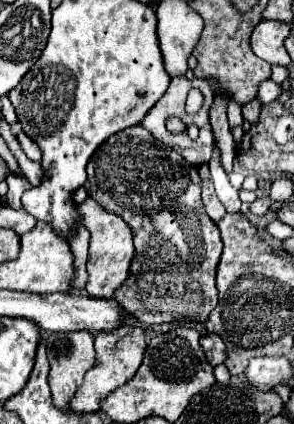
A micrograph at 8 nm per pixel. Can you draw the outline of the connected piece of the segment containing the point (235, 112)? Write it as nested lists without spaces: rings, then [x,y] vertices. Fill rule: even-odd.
[[[232,99],[228,101],[227,117],[230,125],[230,130],[232,130],[236,126],[242,125],[244,122],[244,118],[241,112],[241,106]]]

